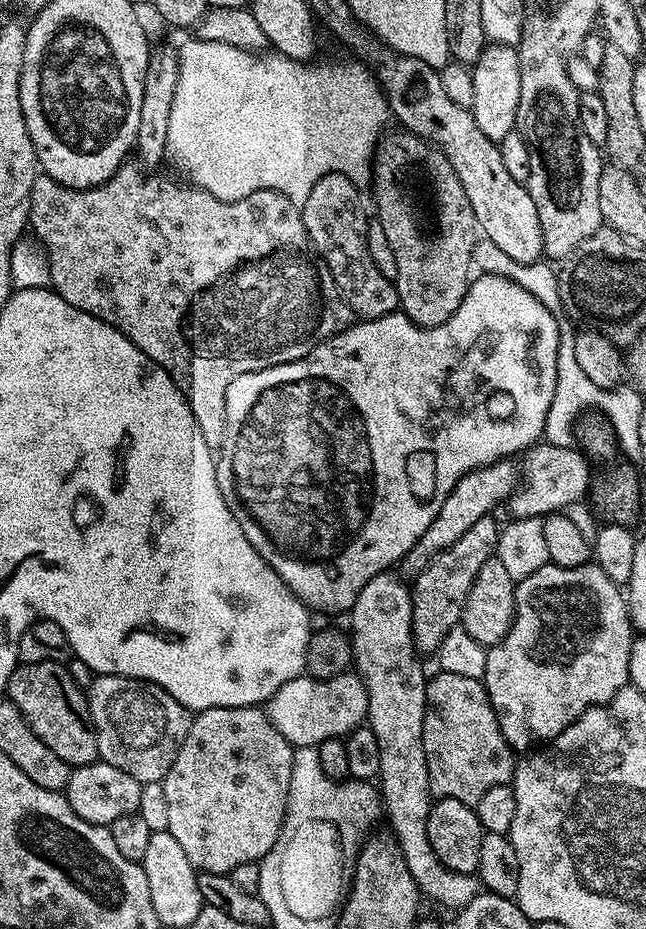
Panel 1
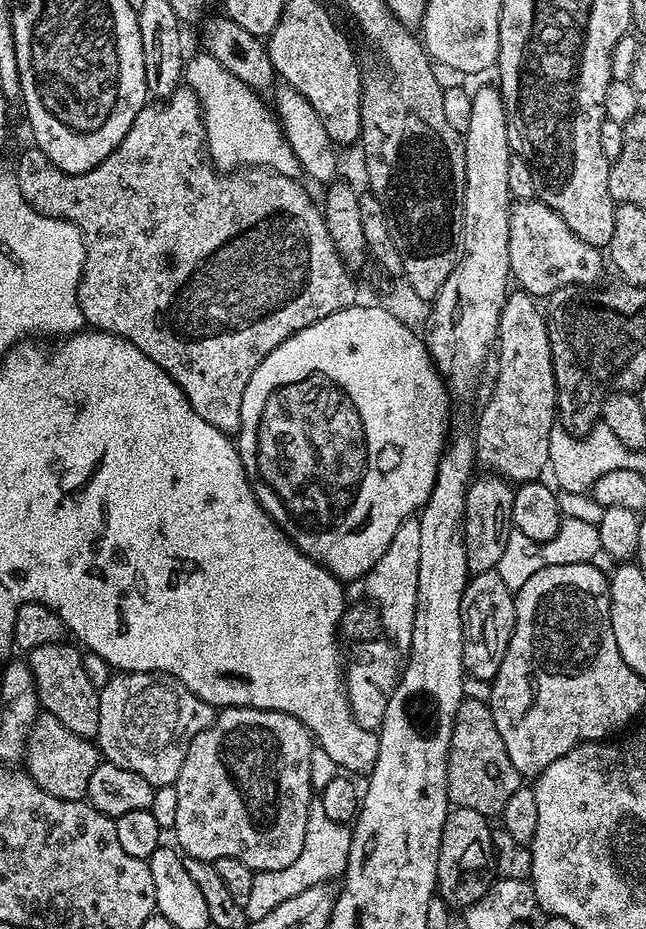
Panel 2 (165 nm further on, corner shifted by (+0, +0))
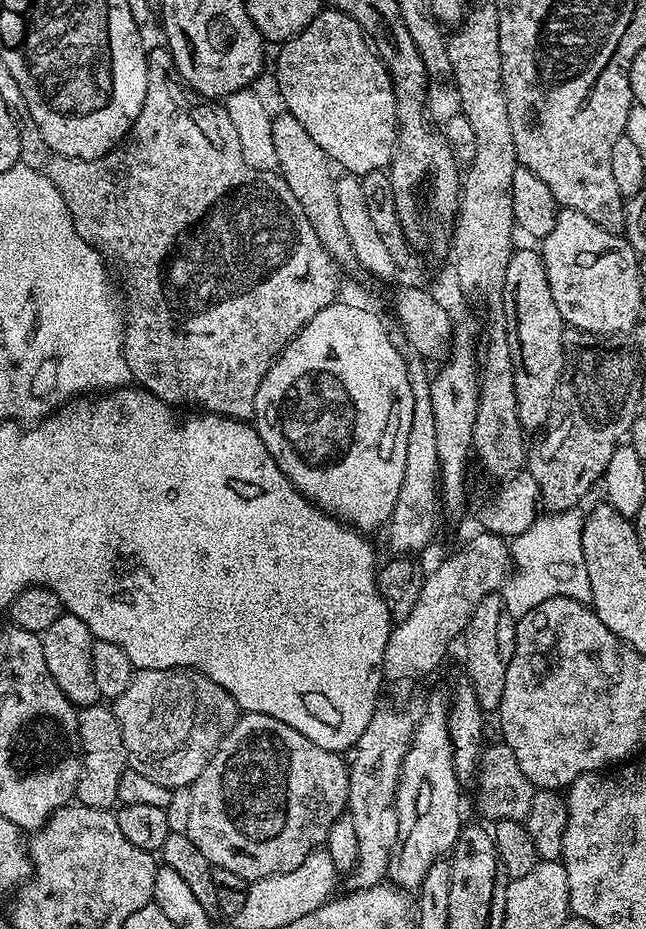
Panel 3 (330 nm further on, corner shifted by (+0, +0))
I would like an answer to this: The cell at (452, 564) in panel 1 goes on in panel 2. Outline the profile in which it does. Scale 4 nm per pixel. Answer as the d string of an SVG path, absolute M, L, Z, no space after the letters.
M484 474L481 480L480 477L473 479L468 485L463 534L469 573L491 572L498 566L512 528L513 502L513 485L495 474Z

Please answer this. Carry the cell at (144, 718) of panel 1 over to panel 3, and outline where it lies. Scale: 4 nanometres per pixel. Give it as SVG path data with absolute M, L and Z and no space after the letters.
M142 668L133 675L130 686L126 686L126 690L114 701L114 711L116 713L116 721L122 730L122 742L124 749L128 755L127 767L134 769L138 774L143 774L146 778L151 778L154 782L158 782L158 786L166 786L170 789L188 788L198 778L198 774L202 774L202 770L206 770L206 762L210 762L210 758L214 754L214 750L222 742L224 735L236 724L238 719L238 709L234 698L230 698L230 694L226 690L222 690L222 686L218 686L218 682L214 682L210 678L206 678L201 672L195 672L193 668Z

